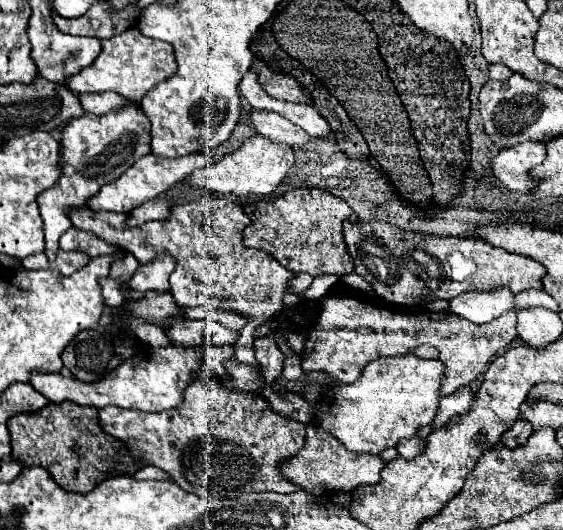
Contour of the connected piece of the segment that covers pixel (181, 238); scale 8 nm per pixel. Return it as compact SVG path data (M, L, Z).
M203 197L199 201L175 205L175 207L171 207L171 211L173 213L165 221L147 221L147 223L137 225L137 227L127 227L129 215L109 213L109 211L91 211L87 207L73 207L73 211L69 213L69 219L71 219L73 227L83 229L83 231L91 231L97 237L105 239L107 243L127 249L129 253L133 253L137 257L139 263L149 263L161 251L169 251L177 259L177 269L169 279L171 281L171 293L173 293L177 305L197 307L197 305L209 303L217 309L235 311L235 313L241 313L241 315L249 317L247 325L243 327L243 331L239 333L239 339L235 343L235 359L239 359L239 363L259 365L257 359L255 359L255 353L253 353L253 331L259 325L263 325L269 317L283 311L283 295L287 293L287 283L293 277L293 271L281 267L273 259L273 255L269 255L265 251L243 247L243 229L251 223L251 219L245 215L243 207L235 201L231 201L231 199Z

